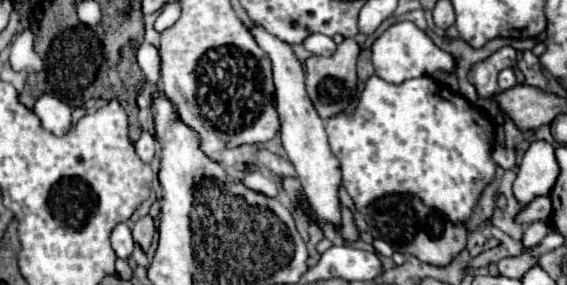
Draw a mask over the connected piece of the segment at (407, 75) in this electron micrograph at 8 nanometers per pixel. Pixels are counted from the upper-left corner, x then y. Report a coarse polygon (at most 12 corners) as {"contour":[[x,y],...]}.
{"contour":[[412,21],[374,43],[374,73],[404,83],[454,69],[452,55]]}

